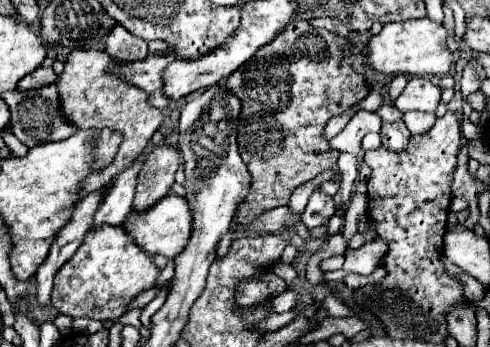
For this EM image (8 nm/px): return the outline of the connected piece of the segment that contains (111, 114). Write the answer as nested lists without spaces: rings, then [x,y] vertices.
[[[74,49],[64,63],[64,71],[56,79],[60,111],[68,123],[72,123],[78,129],[112,129],[122,135],[122,143],[112,163],[102,171],[88,175],[82,181],[82,191],[84,191],[82,197],[86,197],[92,191],[104,189],[104,185],[110,185],[118,173],[130,167],[142,155],[144,147],[148,145],[154,131],[162,123],[162,111],[148,103],[146,91],[138,91],[136,87],[122,83],[122,79],[118,79],[116,75],[106,73],[106,65],[110,61],[112,59],[104,51]]]

